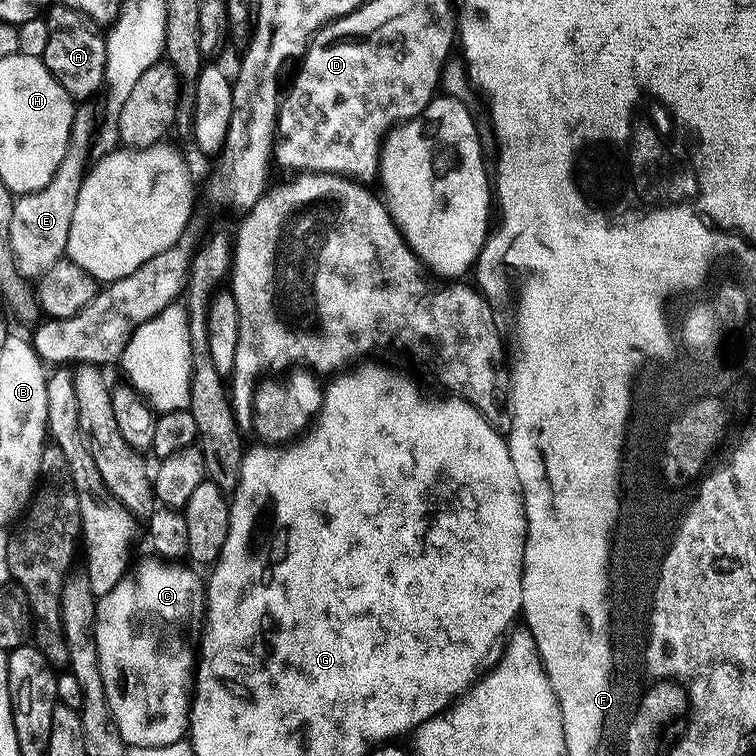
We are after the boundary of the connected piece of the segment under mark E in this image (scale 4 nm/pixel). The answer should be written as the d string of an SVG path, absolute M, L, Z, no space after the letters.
M84 102L79 105L72 119L72 133L68 142L66 156L62 158L62 164L46 182L46 186L37 192L25 192L15 197L12 205L12 217L10 218L10 238L12 250L16 255L16 264L25 277L39 277L54 262L65 259L68 250L68 239L70 238L70 222L74 222L74 206L78 206L78 194L84 181L85 175L90 167L90 153L94 137L94 122L92 126L91 103Z

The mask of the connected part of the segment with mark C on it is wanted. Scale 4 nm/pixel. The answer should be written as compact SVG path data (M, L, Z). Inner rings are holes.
M153 558L154 560L135 561L134 567L110 590L110 594L99 597L96 601L96 649L98 650L98 662L102 670L102 682L106 686L106 698L108 708L112 711L112 722L122 734L124 743L134 748L157 748L158 746L170 746L174 742L184 740L190 728L190 705L194 697L194 669L198 664L198 656L192 653L191 640L195 638L196 631L201 631L202 617L206 612L206 580L199 576L195 567L184 562L173 562L171 559Z

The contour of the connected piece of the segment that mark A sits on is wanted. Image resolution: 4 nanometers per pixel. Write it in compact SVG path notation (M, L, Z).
M56 2L47 9L46 19L50 38L46 41L43 54L44 65L54 74L54 78L72 96L73 101L84 102L96 91L105 87L104 71L108 57L108 45L103 35L99 36L97 29L79 12L67 8L62 2Z

